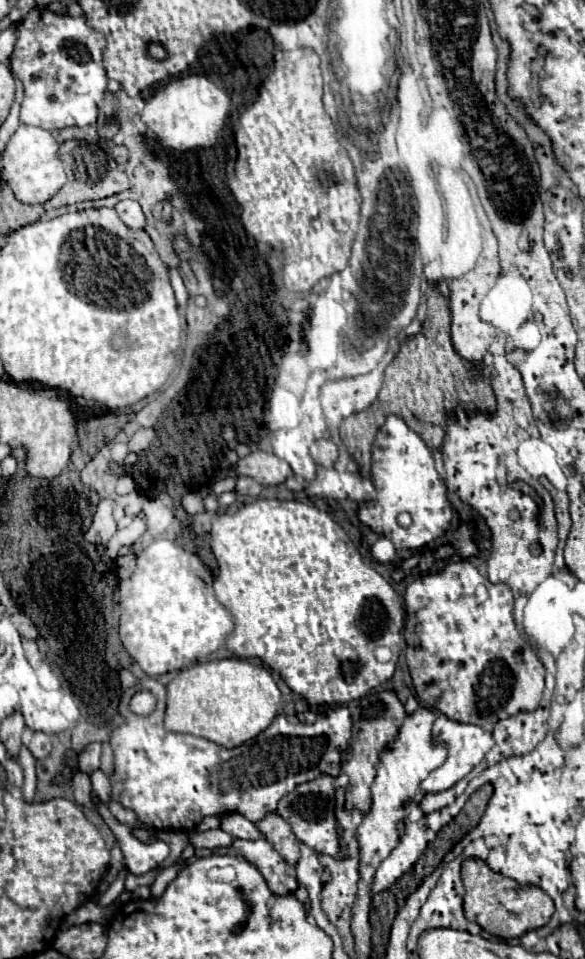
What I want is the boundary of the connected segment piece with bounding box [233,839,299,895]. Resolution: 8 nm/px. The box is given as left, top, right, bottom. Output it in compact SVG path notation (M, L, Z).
M233 839L233 849L237 851L237 855L245 857L249 863L255 863L255 867L259 867L259 873L265 877L273 893L287 895L299 887L295 877L287 873L287 863L265 839L259 841Z

